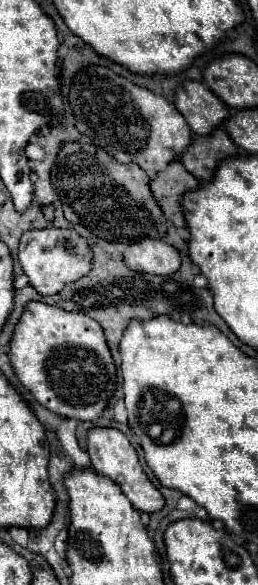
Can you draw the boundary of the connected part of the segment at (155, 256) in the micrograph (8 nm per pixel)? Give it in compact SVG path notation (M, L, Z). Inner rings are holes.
M140 239L124 253L128 269L154 275L172 275L180 267L178 251L160 239Z

